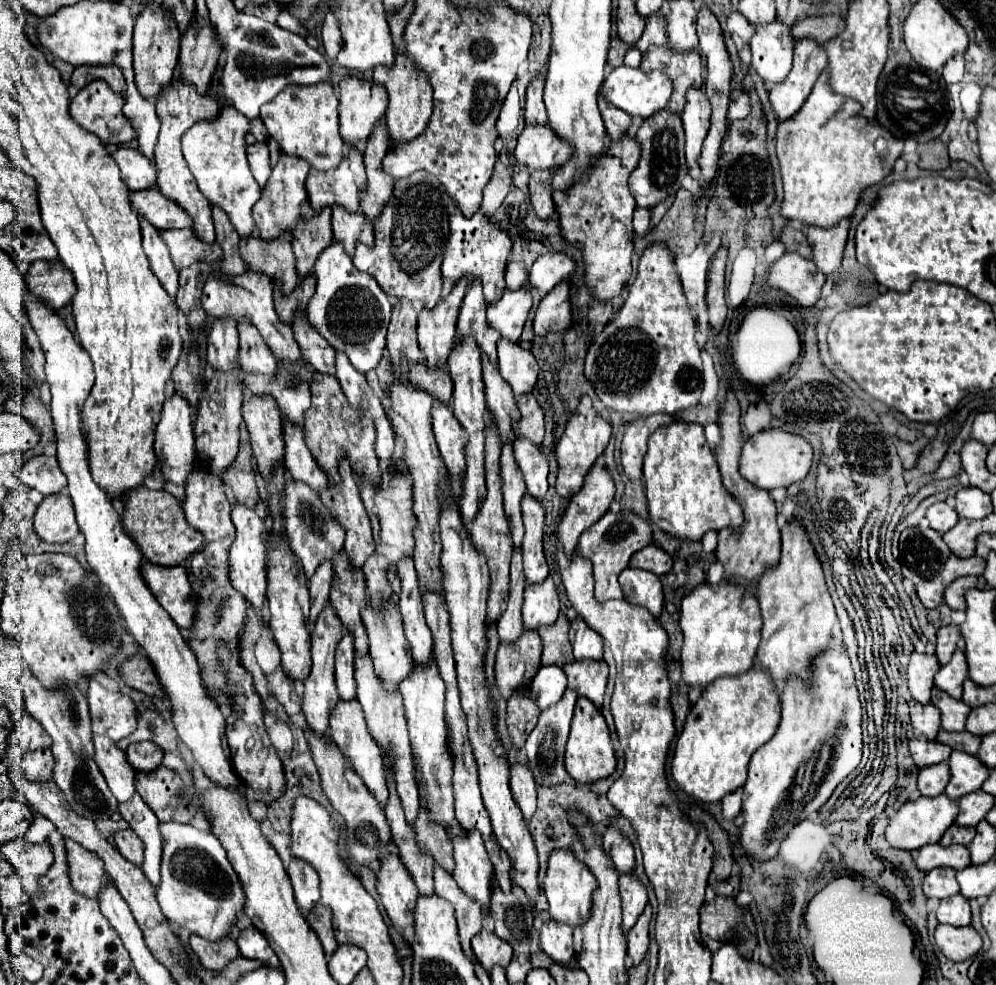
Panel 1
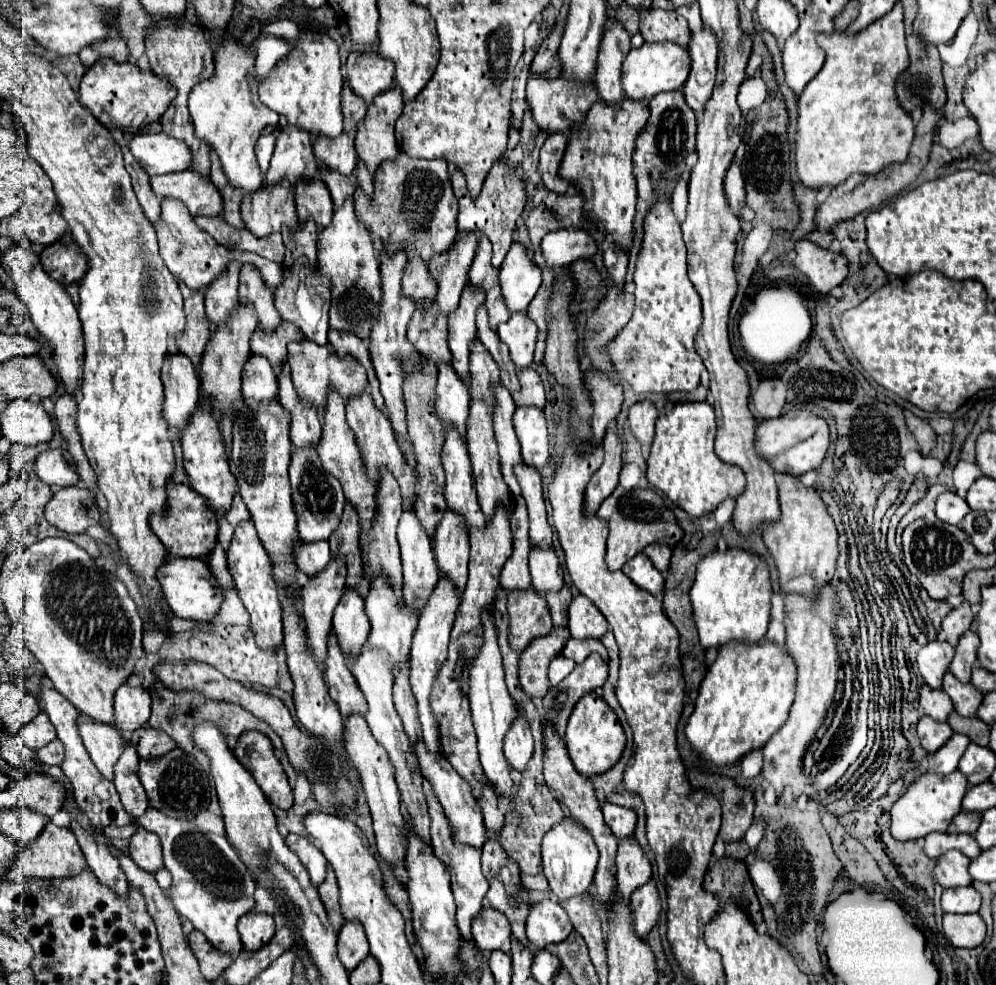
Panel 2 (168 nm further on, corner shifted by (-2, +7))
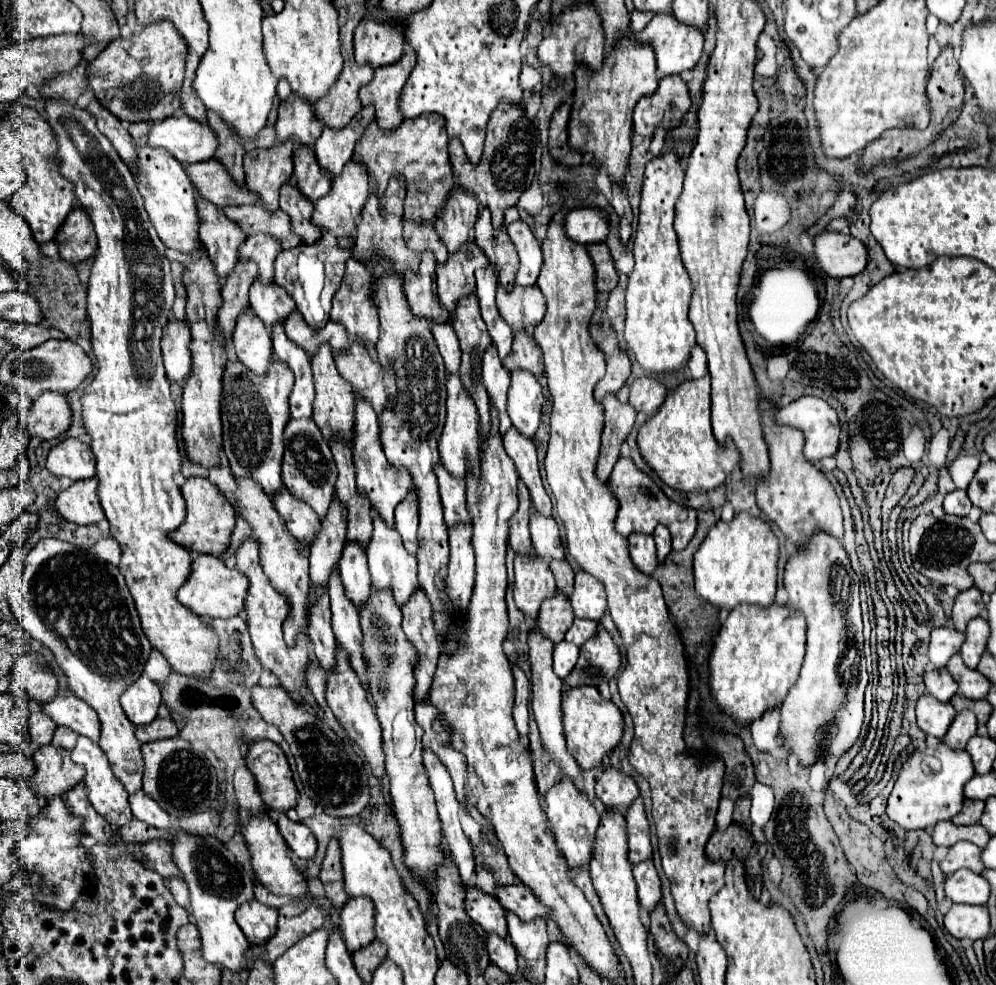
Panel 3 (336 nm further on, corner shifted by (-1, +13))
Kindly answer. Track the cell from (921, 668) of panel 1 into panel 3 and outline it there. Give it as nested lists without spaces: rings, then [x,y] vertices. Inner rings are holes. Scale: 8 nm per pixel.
[[[933,628],[931,630],[931,644],[929,644],[929,660],[935,668],[943,668],[953,654],[959,652],[961,644],[965,640],[963,632],[957,632],[955,628]]]

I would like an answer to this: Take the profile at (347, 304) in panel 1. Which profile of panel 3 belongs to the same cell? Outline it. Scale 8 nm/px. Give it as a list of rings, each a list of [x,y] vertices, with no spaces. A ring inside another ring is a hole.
[[[353,160],[351,164],[347,164],[347,168],[343,168],[343,172],[339,176],[335,176],[331,192],[327,196],[323,196],[323,200],[315,202],[313,222],[321,230],[333,232],[337,236],[337,242],[339,242],[341,248],[351,248],[353,246],[353,236],[357,232],[355,218],[361,216],[361,210],[363,210],[365,200],[369,198],[369,194],[371,194],[371,190],[369,190],[369,176],[367,176],[367,172],[363,172],[363,164]]]

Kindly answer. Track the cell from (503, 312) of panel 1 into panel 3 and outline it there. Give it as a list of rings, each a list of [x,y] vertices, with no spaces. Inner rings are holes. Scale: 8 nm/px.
[[[523,220],[507,224],[507,232],[509,232],[509,236],[511,236],[511,240],[519,252],[519,260],[521,260],[515,284],[531,286],[537,282],[537,276],[539,276],[539,270],[543,264],[541,246],[535,240],[531,228]]]

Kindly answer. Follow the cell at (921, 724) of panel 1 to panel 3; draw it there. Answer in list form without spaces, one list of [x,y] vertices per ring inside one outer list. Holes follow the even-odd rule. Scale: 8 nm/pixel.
[[[931,668],[925,672],[925,686],[931,696],[939,702],[949,702],[951,696],[957,692],[957,684],[947,668]]]

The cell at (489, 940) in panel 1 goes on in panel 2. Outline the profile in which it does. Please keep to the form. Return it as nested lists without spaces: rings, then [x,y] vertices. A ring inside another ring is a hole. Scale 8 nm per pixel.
[[[484,908],[472,922],[472,936],[482,950],[502,950],[506,954],[510,952],[512,932],[508,920],[504,918],[504,914],[492,908]]]

